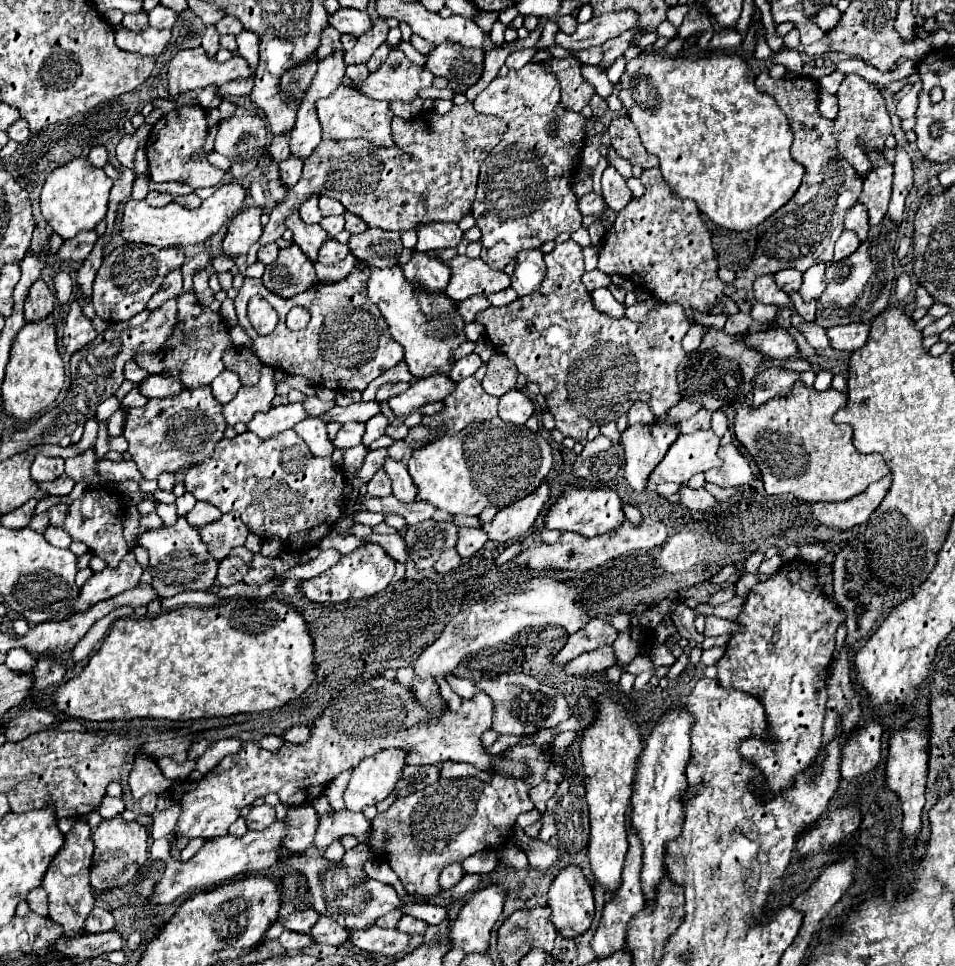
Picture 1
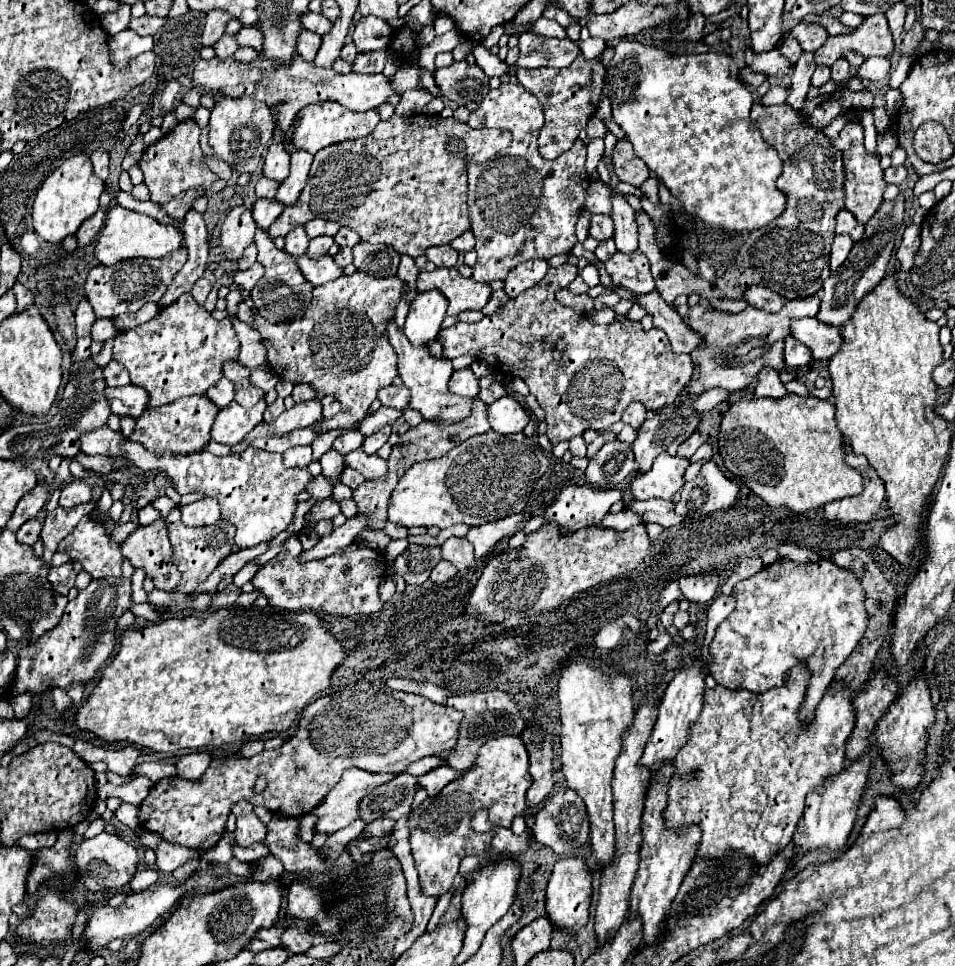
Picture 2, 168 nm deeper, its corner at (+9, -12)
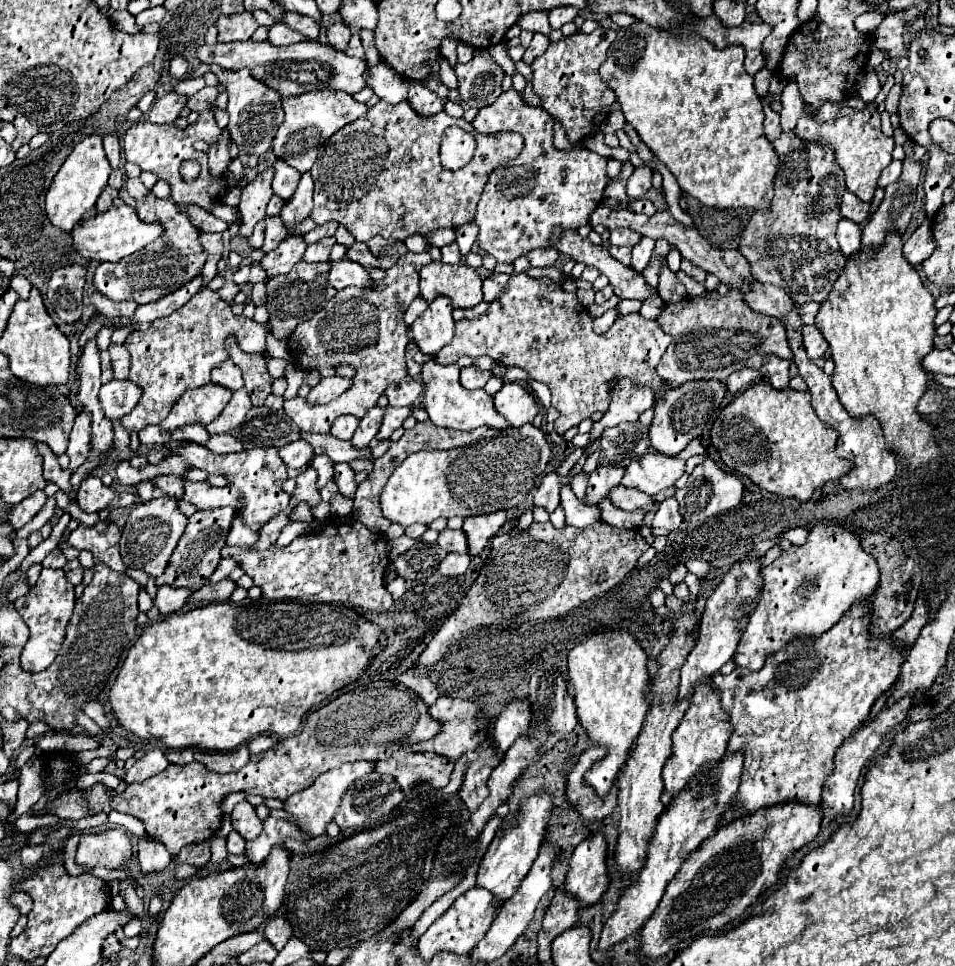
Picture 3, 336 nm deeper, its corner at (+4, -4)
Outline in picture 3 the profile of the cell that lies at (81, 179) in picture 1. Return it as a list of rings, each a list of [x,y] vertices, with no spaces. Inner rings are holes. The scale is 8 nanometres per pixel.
[[[90,135],[84,141],[80,141],[72,153],[68,155],[68,159],[64,161],[64,165],[60,167],[60,171],[56,173],[56,177],[52,179],[52,185],[46,193],[46,215],[50,219],[50,223],[62,231],[72,231],[72,227],[96,205],[96,199],[100,197],[102,189],[106,187],[108,175],[110,175],[110,163],[104,155],[102,149],[102,137],[98,135]]]

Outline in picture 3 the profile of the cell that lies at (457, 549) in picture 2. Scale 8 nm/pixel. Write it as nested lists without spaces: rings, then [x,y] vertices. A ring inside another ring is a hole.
[[[444,529],[438,535],[438,545],[442,549],[446,549],[448,553],[468,553],[468,541],[466,541],[466,533],[462,529],[458,529],[458,531]]]

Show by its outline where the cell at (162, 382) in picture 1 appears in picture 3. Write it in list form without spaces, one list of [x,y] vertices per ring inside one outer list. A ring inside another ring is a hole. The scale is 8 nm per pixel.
[[[112,379],[100,387],[100,405],[110,419],[122,419],[138,405],[140,397],[142,389],[138,389],[138,385],[134,385],[130,379]]]

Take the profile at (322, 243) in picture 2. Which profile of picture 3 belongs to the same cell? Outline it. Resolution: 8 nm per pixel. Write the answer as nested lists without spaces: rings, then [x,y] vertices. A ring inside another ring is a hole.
[[[324,237],[324,239],[308,245],[308,247],[306,247],[306,253],[304,253],[304,261],[308,261],[308,263],[328,261],[330,251],[332,251],[334,245],[336,245],[336,239],[334,239],[334,237]]]

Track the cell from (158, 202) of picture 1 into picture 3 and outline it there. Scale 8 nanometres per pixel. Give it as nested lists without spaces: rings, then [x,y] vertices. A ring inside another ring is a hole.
[[[224,129],[224,133],[222,133],[220,139],[218,139],[218,143],[208,149],[208,167],[210,167],[210,175],[212,175],[214,179],[218,179],[218,177],[226,171],[226,167],[228,167],[228,163],[230,163],[228,139],[230,139],[230,137],[228,137],[228,131]]]

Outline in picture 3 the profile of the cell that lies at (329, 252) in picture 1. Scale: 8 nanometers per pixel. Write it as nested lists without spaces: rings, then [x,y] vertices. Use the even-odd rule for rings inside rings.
[[[354,243],[348,249],[346,257],[352,259],[352,261],[356,261],[356,263],[360,263],[360,265],[364,265],[364,267],[378,267],[376,257],[370,253],[370,249],[366,247],[366,243]]]

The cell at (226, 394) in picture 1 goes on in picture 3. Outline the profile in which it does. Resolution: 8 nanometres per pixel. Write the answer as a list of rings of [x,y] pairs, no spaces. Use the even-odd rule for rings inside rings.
[[[224,361],[222,365],[212,369],[212,383],[220,385],[220,387],[226,387],[230,391],[238,391],[244,385],[242,371],[232,361]]]

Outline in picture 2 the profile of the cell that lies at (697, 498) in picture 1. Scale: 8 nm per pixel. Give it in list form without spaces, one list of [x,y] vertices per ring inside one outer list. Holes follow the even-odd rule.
[[[629,499],[629,501],[625,501],[625,509],[637,513],[641,517],[643,525],[659,523],[661,527],[667,529],[667,527],[679,525],[683,521],[683,517],[675,513],[675,505],[671,501],[661,501],[661,499],[637,501],[637,499]]]

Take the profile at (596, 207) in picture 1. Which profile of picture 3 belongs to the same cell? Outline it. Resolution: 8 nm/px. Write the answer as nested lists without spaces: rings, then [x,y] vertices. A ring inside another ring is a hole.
[[[612,229],[610,231],[610,245],[634,245],[634,241],[638,241],[638,233],[634,233],[632,229]]]

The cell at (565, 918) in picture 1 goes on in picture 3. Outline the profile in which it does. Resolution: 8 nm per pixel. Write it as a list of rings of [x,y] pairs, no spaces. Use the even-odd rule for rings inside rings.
[[[590,835],[574,849],[562,889],[580,905],[594,905],[608,883],[606,841],[602,835]]]

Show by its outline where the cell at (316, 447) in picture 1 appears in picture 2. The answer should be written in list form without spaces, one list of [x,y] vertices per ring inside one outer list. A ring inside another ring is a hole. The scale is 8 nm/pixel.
[[[293,447],[283,455],[285,467],[307,467],[311,463],[311,447]]]

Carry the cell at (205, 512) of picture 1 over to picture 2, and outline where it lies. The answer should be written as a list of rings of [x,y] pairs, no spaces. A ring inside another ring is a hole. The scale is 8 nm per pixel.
[[[201,499],[189,505],[179,507],[181,511],[181,519],[187,527],[203,527],[203,525],[211,525],[215,521],[219,521],[221,517],[221,507],[217,505],[217,501],[213,499]]]

